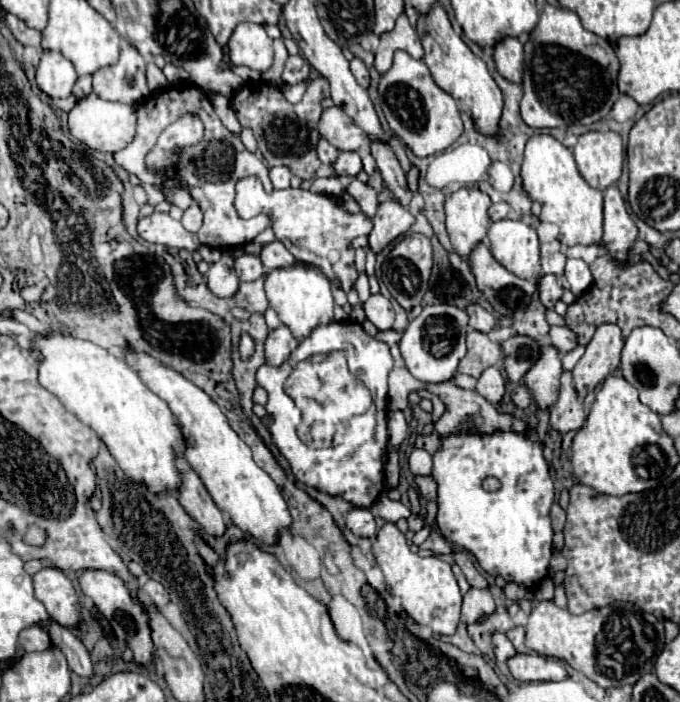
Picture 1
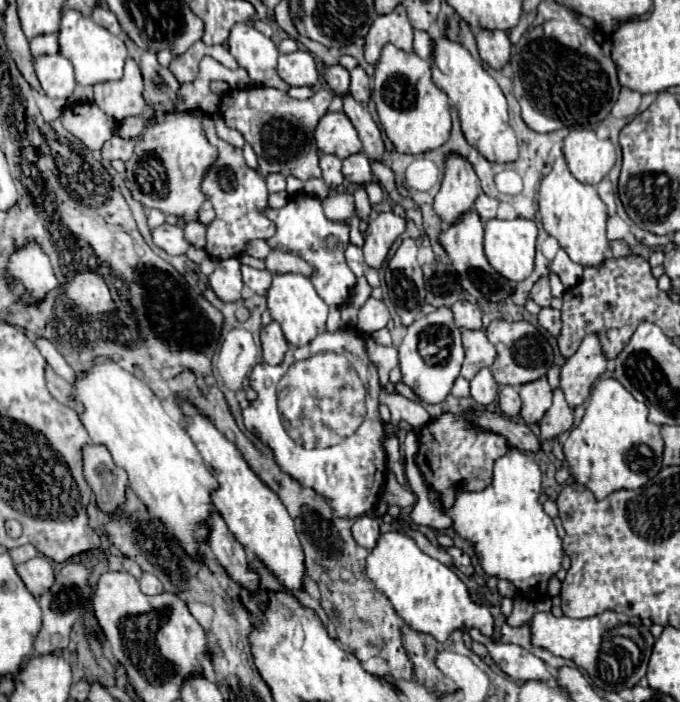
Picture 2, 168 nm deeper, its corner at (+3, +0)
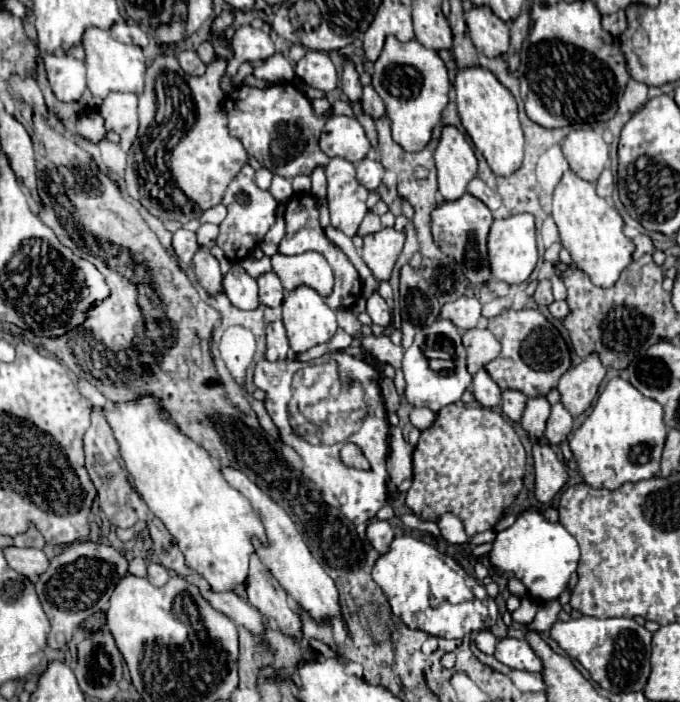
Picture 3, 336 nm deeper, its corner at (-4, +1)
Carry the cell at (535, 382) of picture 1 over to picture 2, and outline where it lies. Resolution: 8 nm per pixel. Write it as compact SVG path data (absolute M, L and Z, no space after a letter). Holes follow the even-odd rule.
M540 377L536 381L524 383L518 387L518 391L522 399L522 419L526 423L538 423L552 405L552 389L548 385L548 379Z

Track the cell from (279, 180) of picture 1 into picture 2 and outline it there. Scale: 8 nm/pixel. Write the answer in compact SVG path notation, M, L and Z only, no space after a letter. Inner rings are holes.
M272 173L266 175L266 185L268 185L268 193L278 193L286 189L286 177L280 173Z

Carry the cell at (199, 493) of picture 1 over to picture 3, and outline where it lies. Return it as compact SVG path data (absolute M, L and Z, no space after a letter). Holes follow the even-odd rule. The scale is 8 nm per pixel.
M251 556L251 568L249 568L249 578L247 578L247 598L249 602L269 620L275 622L275 626L285 634L285 636L291 636L295 640L301 640L303 638L303 622L301 622L301 616L289 606L289 600L287 600L287 594L285 590L279 586L279 582L273 578L273 574L261 564L259 556Z

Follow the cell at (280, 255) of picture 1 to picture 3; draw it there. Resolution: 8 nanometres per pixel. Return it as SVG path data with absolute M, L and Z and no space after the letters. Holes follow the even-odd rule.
M303 252L297 256L271 256L273 272L279 276L287 292L295 286L311 286L319 296L327 298L333 292L333 272L319 252Z

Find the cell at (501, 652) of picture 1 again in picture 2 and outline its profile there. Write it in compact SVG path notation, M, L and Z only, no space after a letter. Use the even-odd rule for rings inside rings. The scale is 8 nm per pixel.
M388 531L382 533L376 547L368 553L366 575L372 583L390 599L396 613L416 631L432 635L436 641L446 641L454 629L476 627L482 635L494 635L494 619L488 607L480 607L470 599L468 587L460 577L440 561L422 553L416 543L400 533Z

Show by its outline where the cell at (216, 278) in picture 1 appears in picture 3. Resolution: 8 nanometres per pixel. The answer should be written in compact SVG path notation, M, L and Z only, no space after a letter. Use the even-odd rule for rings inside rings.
M233 264L229 274L225 274L223 290L231 304L241 310L255 310L259 306L257 282L239 264Z

